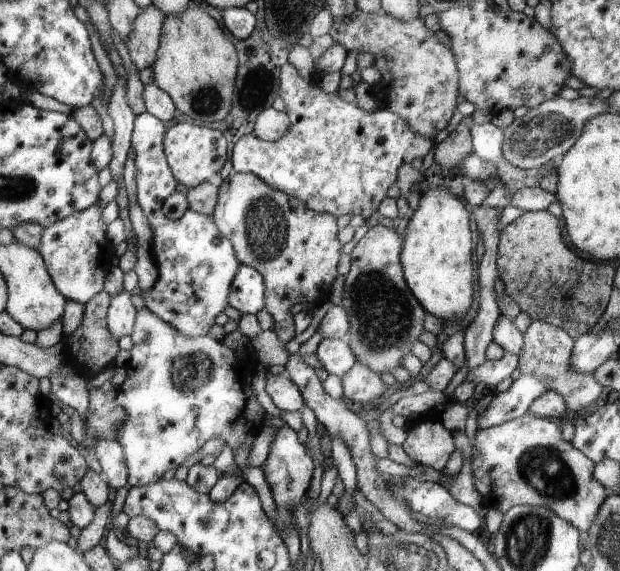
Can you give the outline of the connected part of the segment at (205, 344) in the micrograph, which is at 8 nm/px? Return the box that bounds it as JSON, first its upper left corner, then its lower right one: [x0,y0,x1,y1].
[115,307,267,485]

